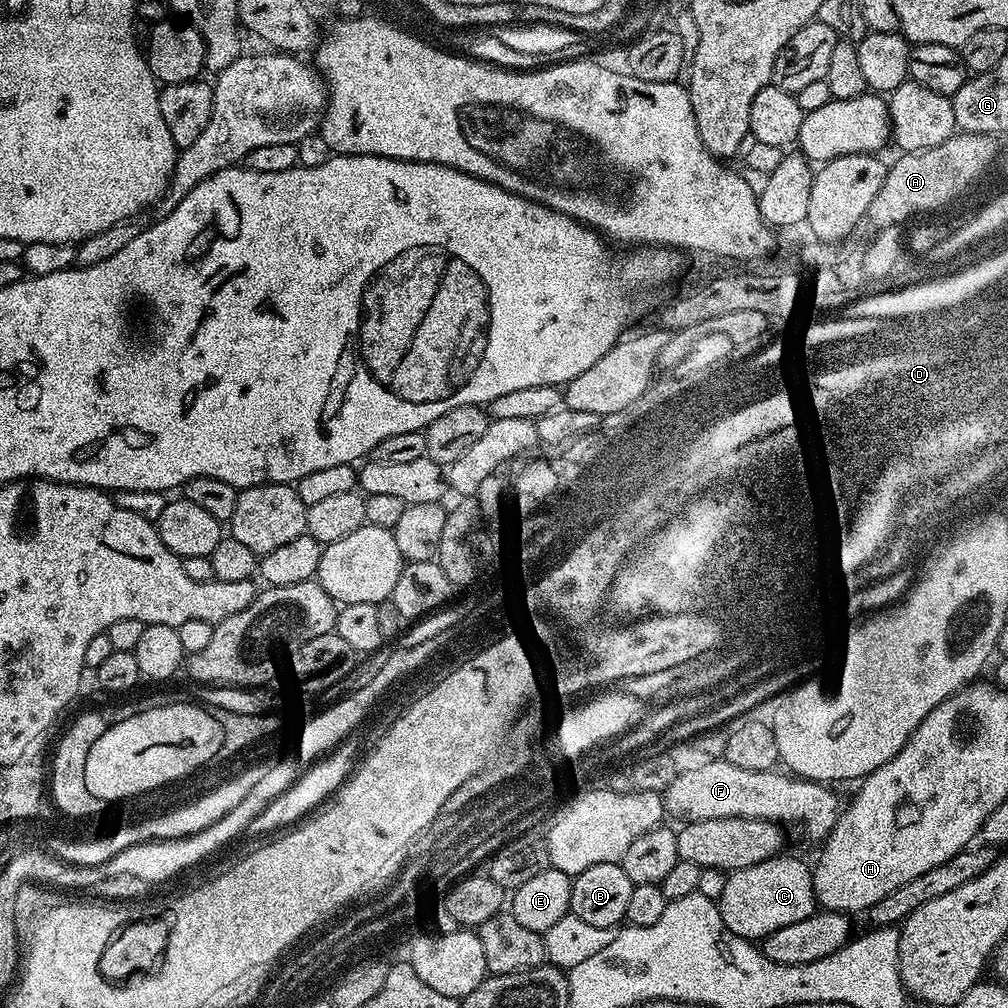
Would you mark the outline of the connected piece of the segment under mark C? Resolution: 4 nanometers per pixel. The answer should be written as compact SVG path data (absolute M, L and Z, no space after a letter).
M787 854L771 856L766 862L758 862L758 866L727 873L726 886L718 903L722 922L726 922L734 934L753 942L763 941L764 937L774 934L774 930L802 922L802 918L810 918L818 911L812 868Z

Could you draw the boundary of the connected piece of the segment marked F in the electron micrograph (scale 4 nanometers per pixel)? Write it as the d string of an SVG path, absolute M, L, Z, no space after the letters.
M717 758L709 764L700 764L697 768L685 767L680 770L662 795L665 813L669 817L677 816L680 822L741 816L774 820L789 826L788 824L804 820L805 834L816 842L823 842L832 832L842 811L842 800L828 788L831 787L827 783L797 778L780 770L742 770L729 760Z

